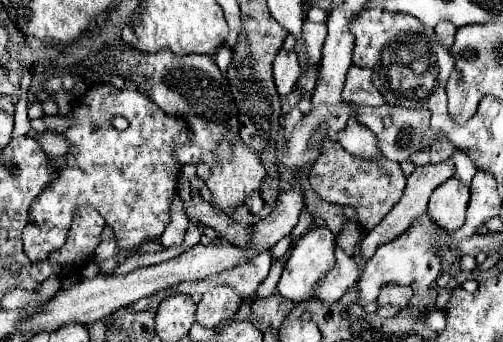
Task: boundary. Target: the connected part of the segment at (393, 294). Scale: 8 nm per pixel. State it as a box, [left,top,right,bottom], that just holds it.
[377,284,413,306]

